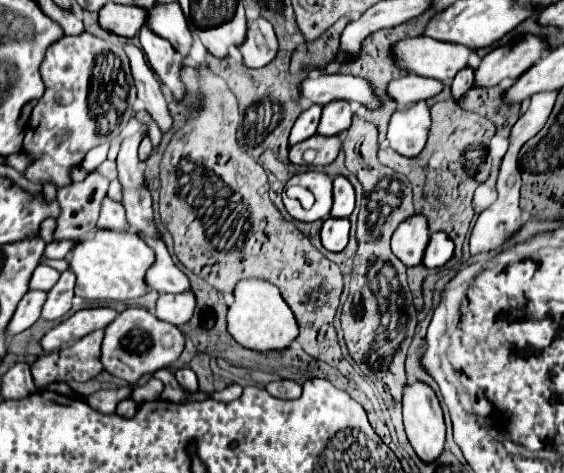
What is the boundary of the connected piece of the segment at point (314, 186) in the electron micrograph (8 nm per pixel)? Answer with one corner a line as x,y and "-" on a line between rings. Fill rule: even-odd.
314,170
300,172
300,174
294,174
288,180
286,186
290,186
290,184
304,186
304,188
308,188
316,196
316,202
314,202
314,206
310,210
304,210
298,200
288,198
286,194
282,196
286,210
288,210
288,214
294,220
314,222
314,220
322,220
322,218
326,218
330,214
330,208
332,208
332,178
328,174
314,172

